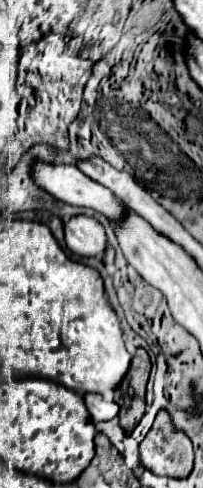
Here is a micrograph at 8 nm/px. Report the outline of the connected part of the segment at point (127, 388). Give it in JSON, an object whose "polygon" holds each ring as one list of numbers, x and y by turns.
{"polygon":[[139,349,137,355,131,361,131,367,121,381,121,385,115,389,115,403,119,405,119,425,123,427,125,435,131,435,131,431,137,427,141,417,145,415,145,385,149,379,151,361,147,351]]}

